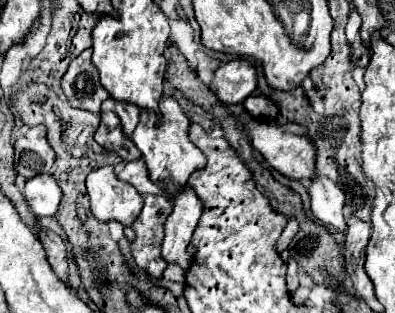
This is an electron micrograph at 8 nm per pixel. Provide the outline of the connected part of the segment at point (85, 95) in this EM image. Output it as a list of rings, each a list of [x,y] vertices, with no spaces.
[[[92,48],[84,50],[70,62],[66,74],[60,80],[60,86],[74,108],[100,114],[100,104],[108,98],[108,92],[100,86],[100,80],[96,78]]]

